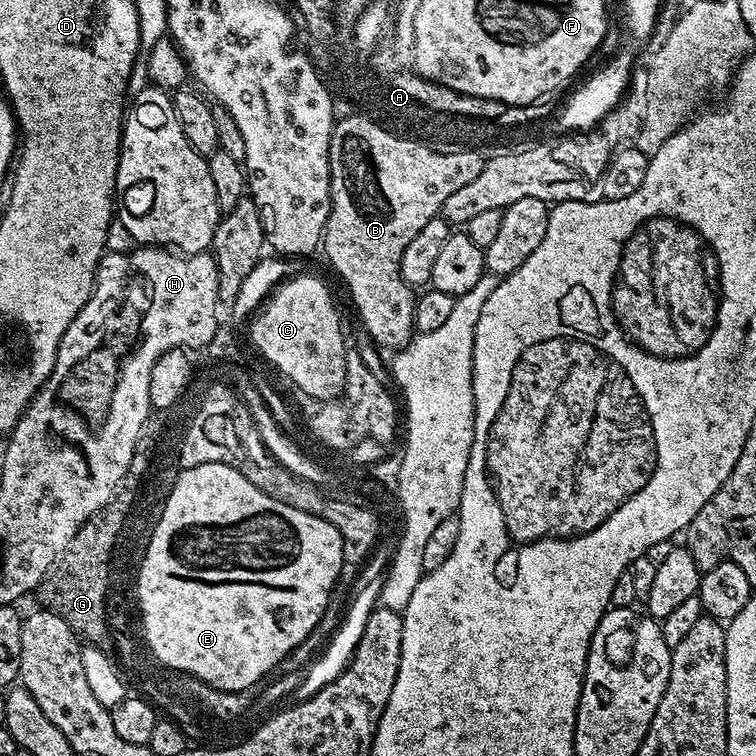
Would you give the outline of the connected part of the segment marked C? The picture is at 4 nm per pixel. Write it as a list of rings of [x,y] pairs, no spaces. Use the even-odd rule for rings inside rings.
[[[301,274],[287,282],[281,283],[271,293],[270,299],[263,305],[260,312],[262,319],[256,324],[255,336],[259,340],[259,348],[266,353],[273,367],[288,372],[297,384],[305,391],[304,396],[330,396],[336,393],[343,380],[344,368],[346,367],[345,347],[342,342],[340,325],[342,317],[336,313],[336,304],[328,293],[328,288],[316,276]]]

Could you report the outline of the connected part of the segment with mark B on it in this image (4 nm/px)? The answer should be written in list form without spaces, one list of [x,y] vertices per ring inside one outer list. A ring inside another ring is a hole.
[[[347,115],[337,119],[336,125],[336,137],[332,144],[333,180],[330,182],[332,205],[324,227],[322,252],[328,255],[333,270],[344,279],[369,338],[384,348],[399,350],[413,338],[417,297],[414,289],[400,276],[402,250],[410,246],[414,234],[418,234],[426,222],[441,215],[446,198],[450,198],[454,190],[478,178],[480,162],[473,155],[433,155],[414,144],[392,139],[392,136],[385,135],[367,121],[352,120]]]

